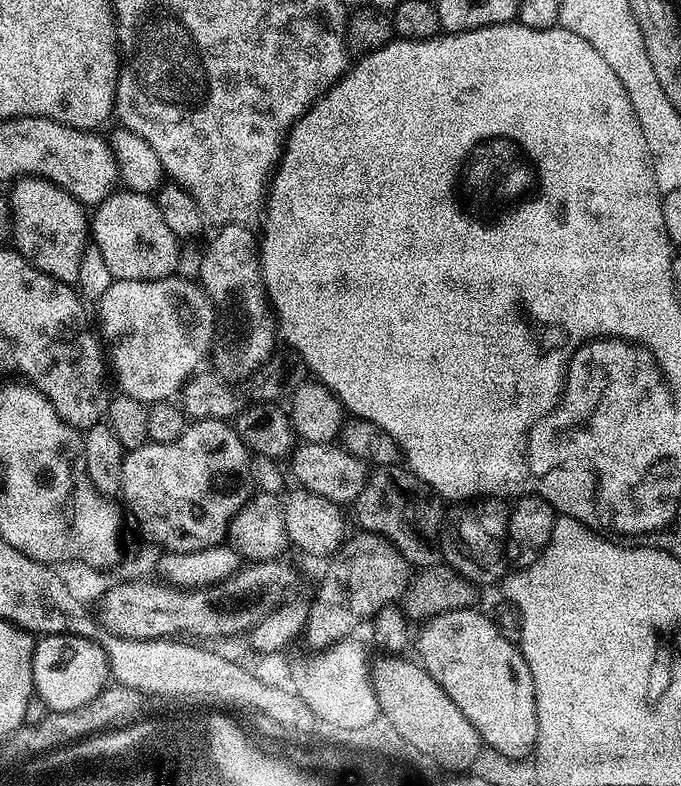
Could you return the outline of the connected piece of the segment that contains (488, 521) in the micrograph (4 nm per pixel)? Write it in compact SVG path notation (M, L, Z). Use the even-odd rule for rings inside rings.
M480 498L475 502L460 502L449 508L452 509L445 520L443 517L438 532L438 548L443 563L458 570L458 574L477 586L492 584L496 579L497 583L506 572L504 544L508 540L508 508L505 501L500 498Z

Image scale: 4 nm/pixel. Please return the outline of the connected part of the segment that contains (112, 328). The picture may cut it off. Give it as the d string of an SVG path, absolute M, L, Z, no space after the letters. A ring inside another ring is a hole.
M173 274L165 278L165 280L117 280L113 282L108 290L102 294L98 301L100 307L100 328L98 327L99 335L102 337L103 347L106 349L107 359L110 361L110 372L116 375L116 384L121 393L135 400L141 400L145 406L156 404L159 400L172 400L188 383L188 377L193 375L201 367L200 364L208 356L208 348L200 340L188 340L188 319L192 316L192 328L196 332L200 332L204 328L204 304L206 293L195 279L186 280L183 277Z

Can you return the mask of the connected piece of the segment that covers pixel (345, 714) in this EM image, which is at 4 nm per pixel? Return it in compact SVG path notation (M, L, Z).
M356 638L340 640L329 648L317 651L312 663L303 671L302 692L299 694L316 715L317 721L323 717L340 725L362 725L365 721L375 725L380 716L380 703L372 685L368 652Z

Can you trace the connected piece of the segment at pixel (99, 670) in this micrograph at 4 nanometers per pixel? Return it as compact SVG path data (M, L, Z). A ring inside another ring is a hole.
M81 636L37 639L32 659L32 686L38 700L53 712L72 711L95 699L109 683L108 659L99 642Z

